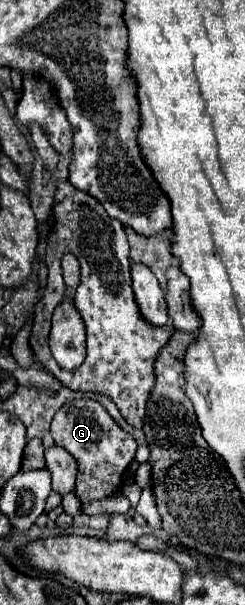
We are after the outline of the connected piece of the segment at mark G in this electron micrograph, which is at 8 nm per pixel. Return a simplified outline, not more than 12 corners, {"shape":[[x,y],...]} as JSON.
{"shape":[[100,402],[52,420],[78,464],[80,502],[120,490],[138,444]]}

